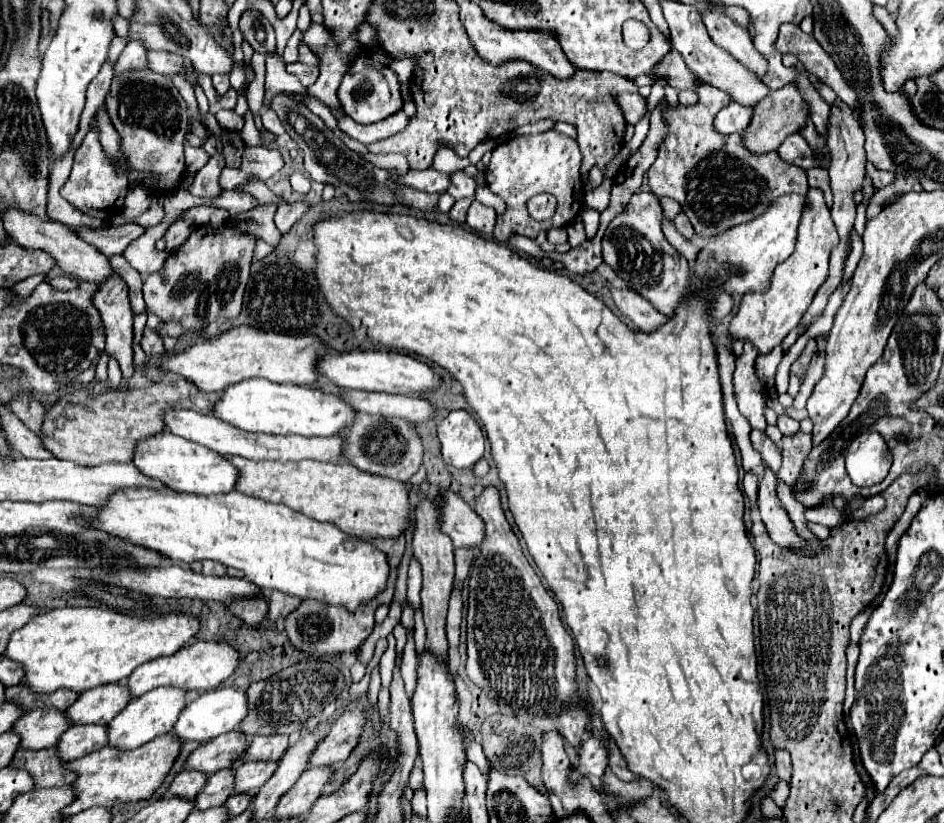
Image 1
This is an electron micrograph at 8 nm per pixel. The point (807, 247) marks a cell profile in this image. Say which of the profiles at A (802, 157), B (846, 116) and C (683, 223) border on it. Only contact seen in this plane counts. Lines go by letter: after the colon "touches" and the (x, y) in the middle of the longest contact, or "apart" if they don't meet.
A: apart
B: touches (828, 264)
C: apart

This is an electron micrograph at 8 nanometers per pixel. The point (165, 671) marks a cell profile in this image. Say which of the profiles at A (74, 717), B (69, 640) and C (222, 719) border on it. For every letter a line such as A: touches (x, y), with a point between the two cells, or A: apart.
A: touches (128, 690)
B: touches (150, 661)
C: touches (210, 689)

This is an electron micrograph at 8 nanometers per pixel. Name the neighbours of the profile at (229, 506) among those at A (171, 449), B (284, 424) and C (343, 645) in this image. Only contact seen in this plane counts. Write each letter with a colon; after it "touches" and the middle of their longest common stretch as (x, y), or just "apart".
A: touches (200, 493)
B: apart
C: touches (343, 608)

